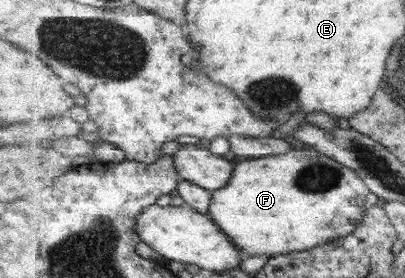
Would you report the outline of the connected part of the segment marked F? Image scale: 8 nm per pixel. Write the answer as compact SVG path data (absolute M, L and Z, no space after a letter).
M310 146L285 155L248 158L235 165L229 185L213 192L208 214L243 252L240 256L245 261L258 255L271 257L308 251L351 235L366 216L366 209L380 204L381 198L369 189L357 171Z

